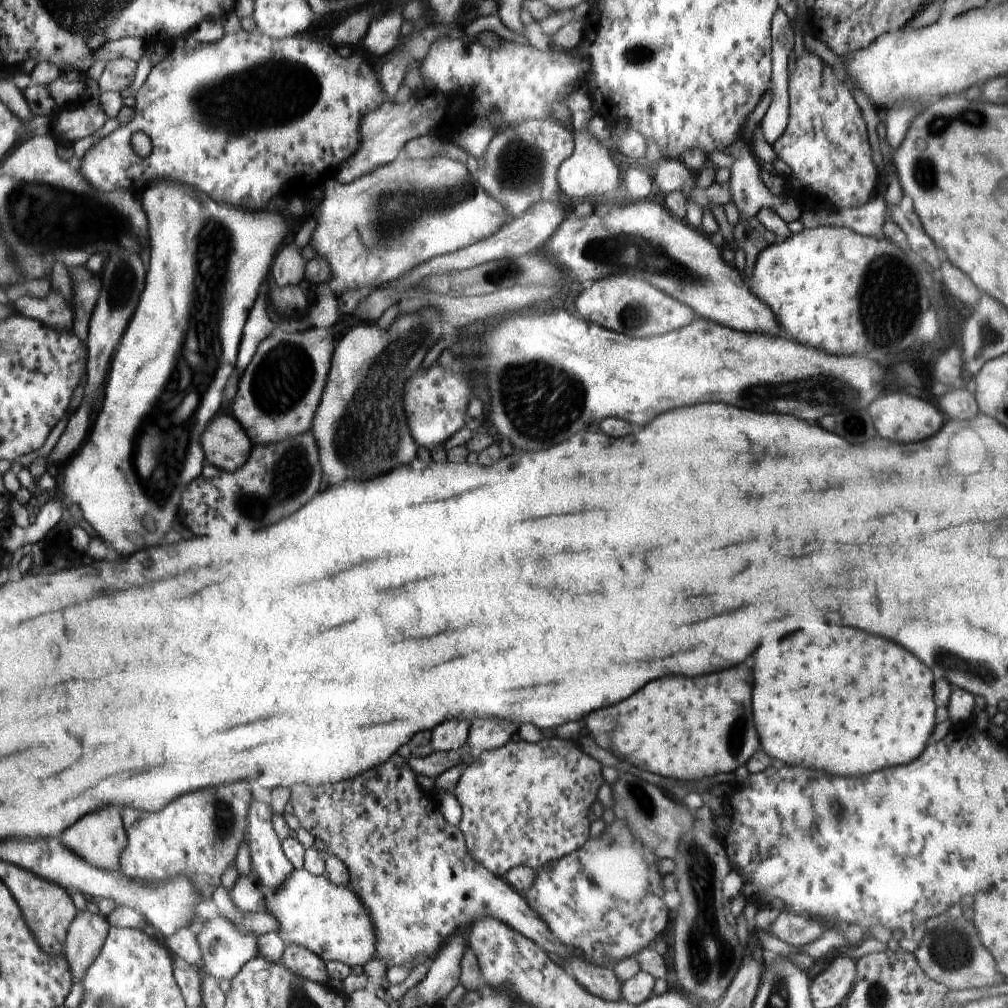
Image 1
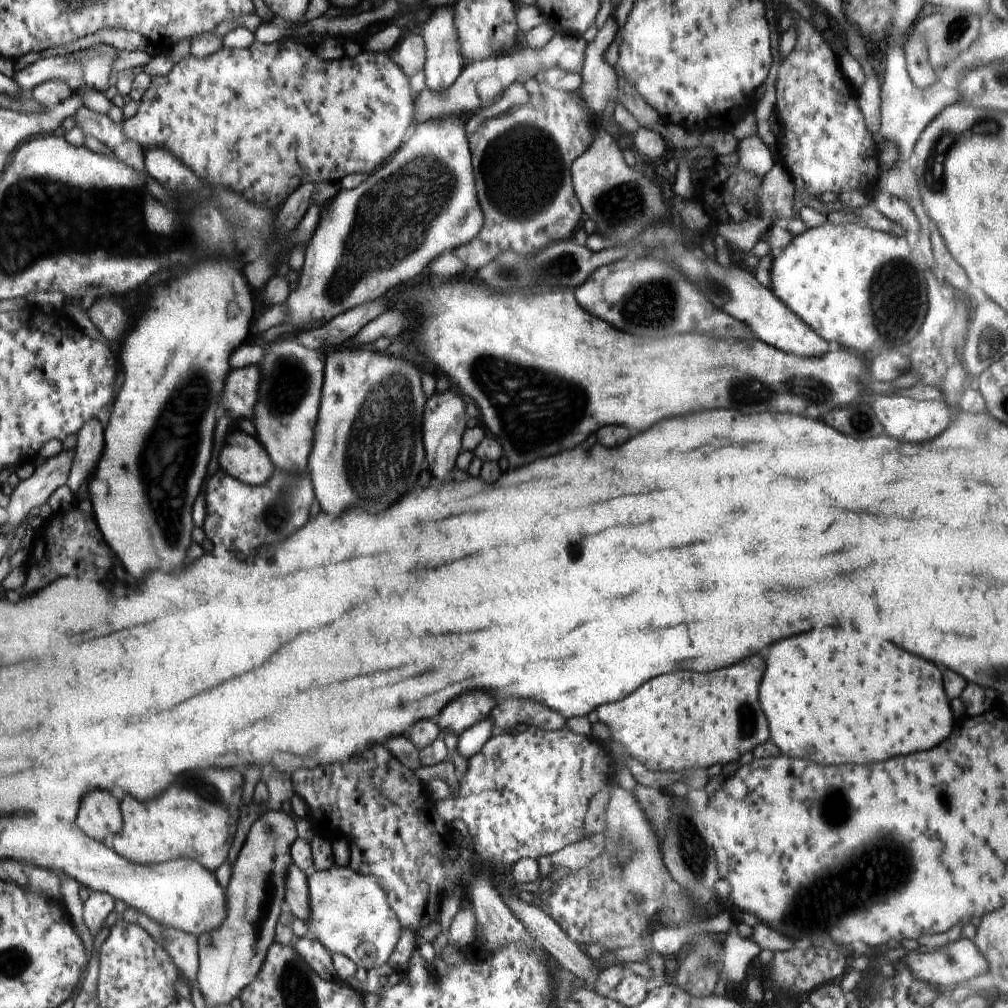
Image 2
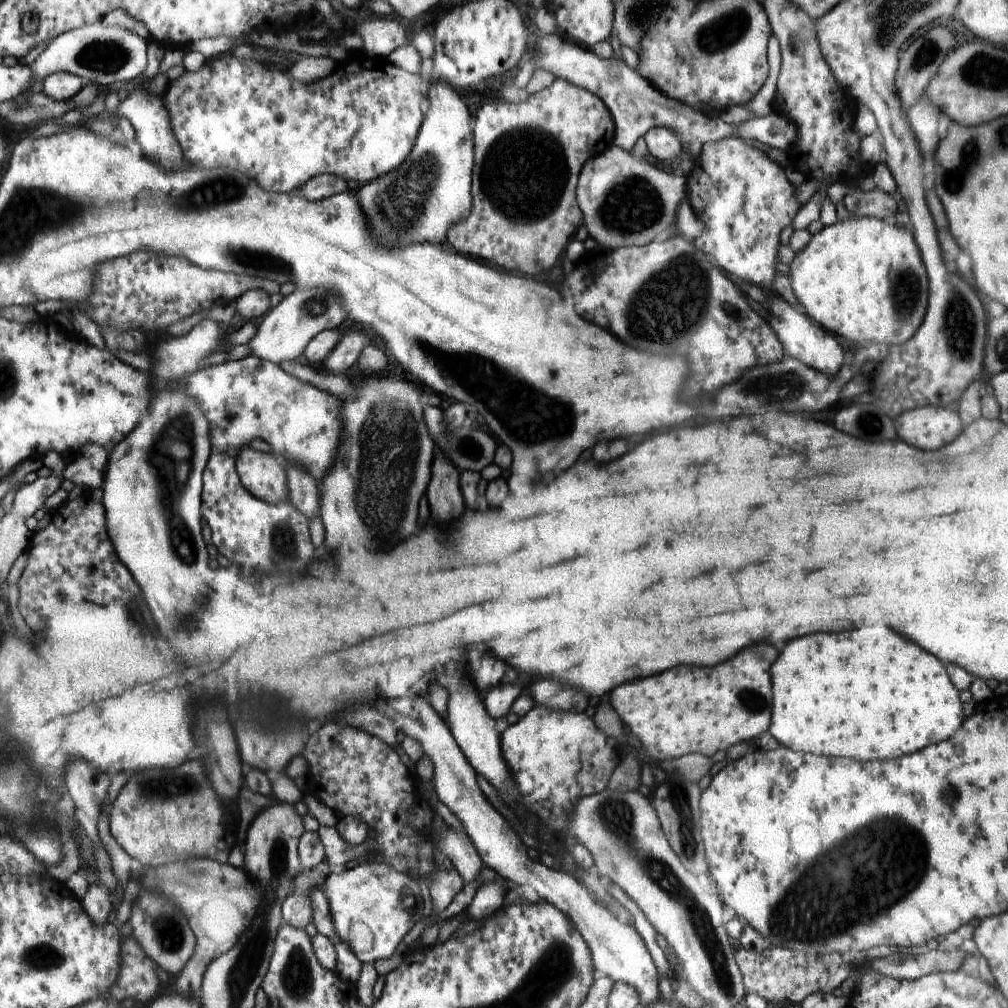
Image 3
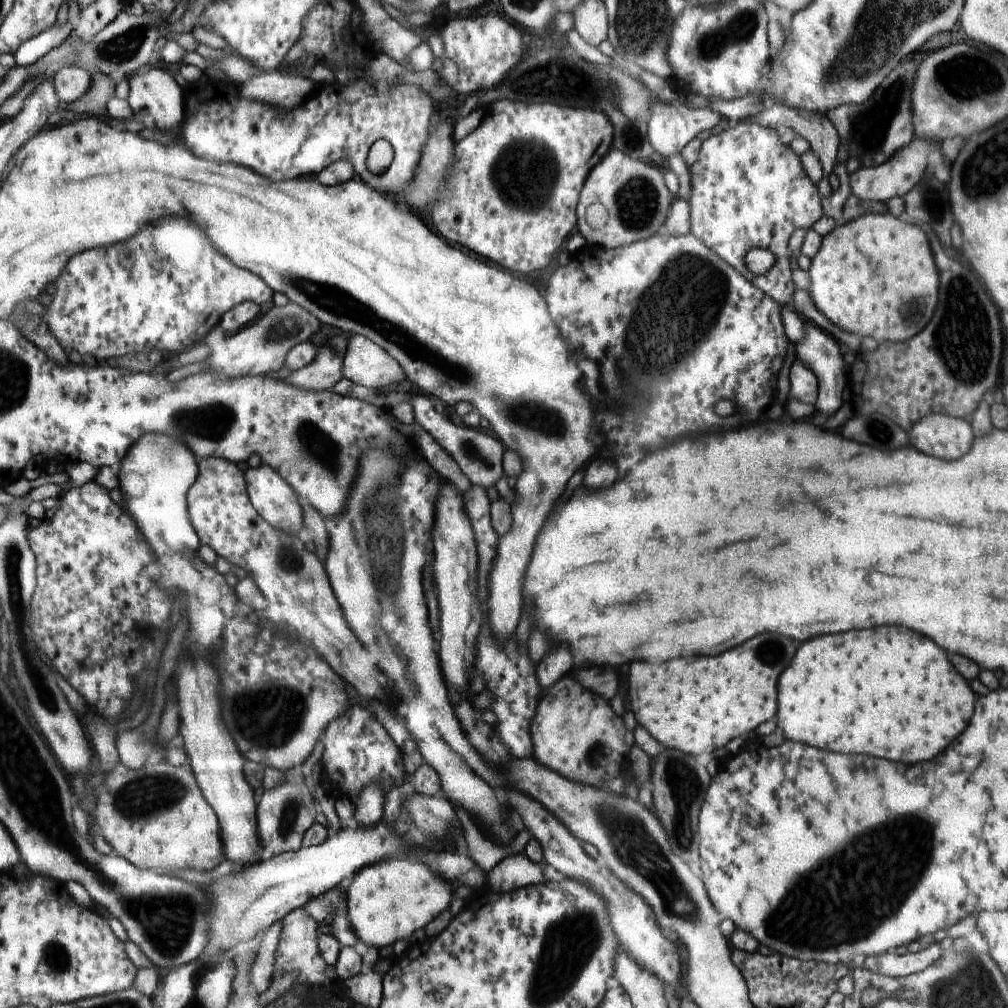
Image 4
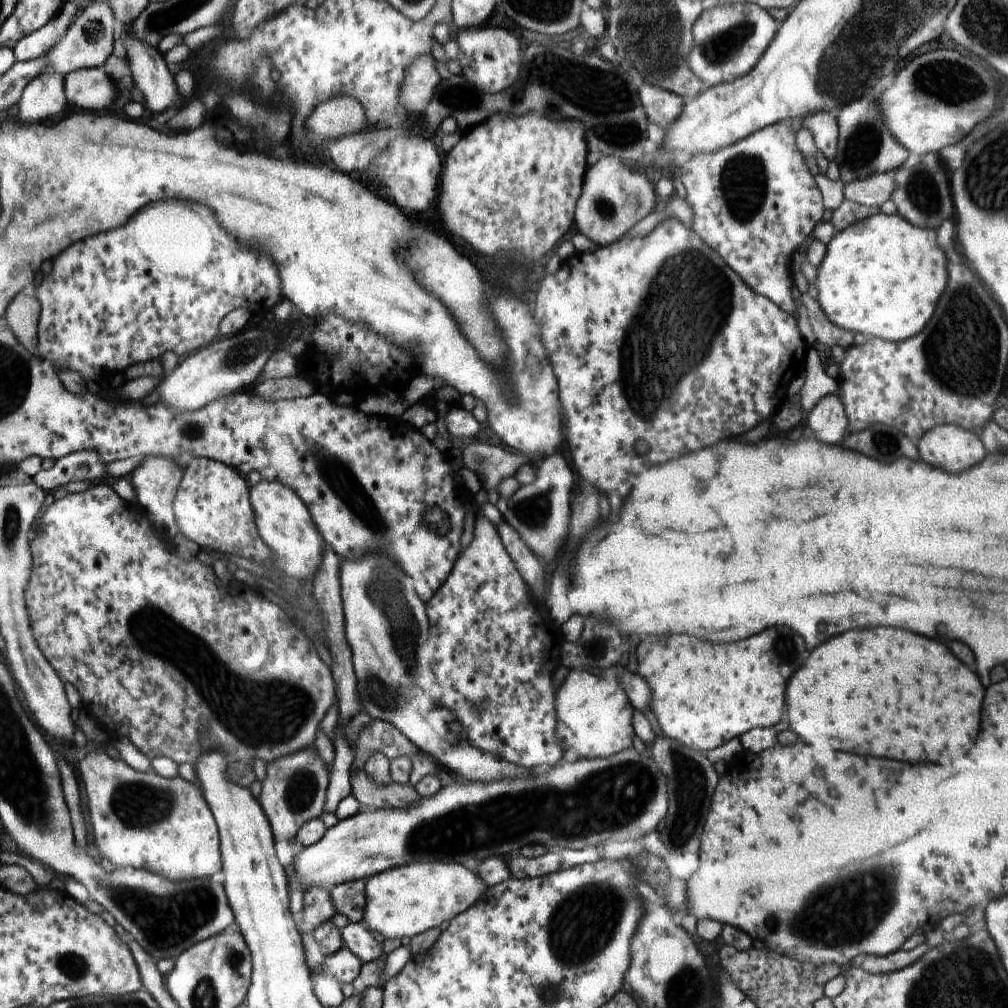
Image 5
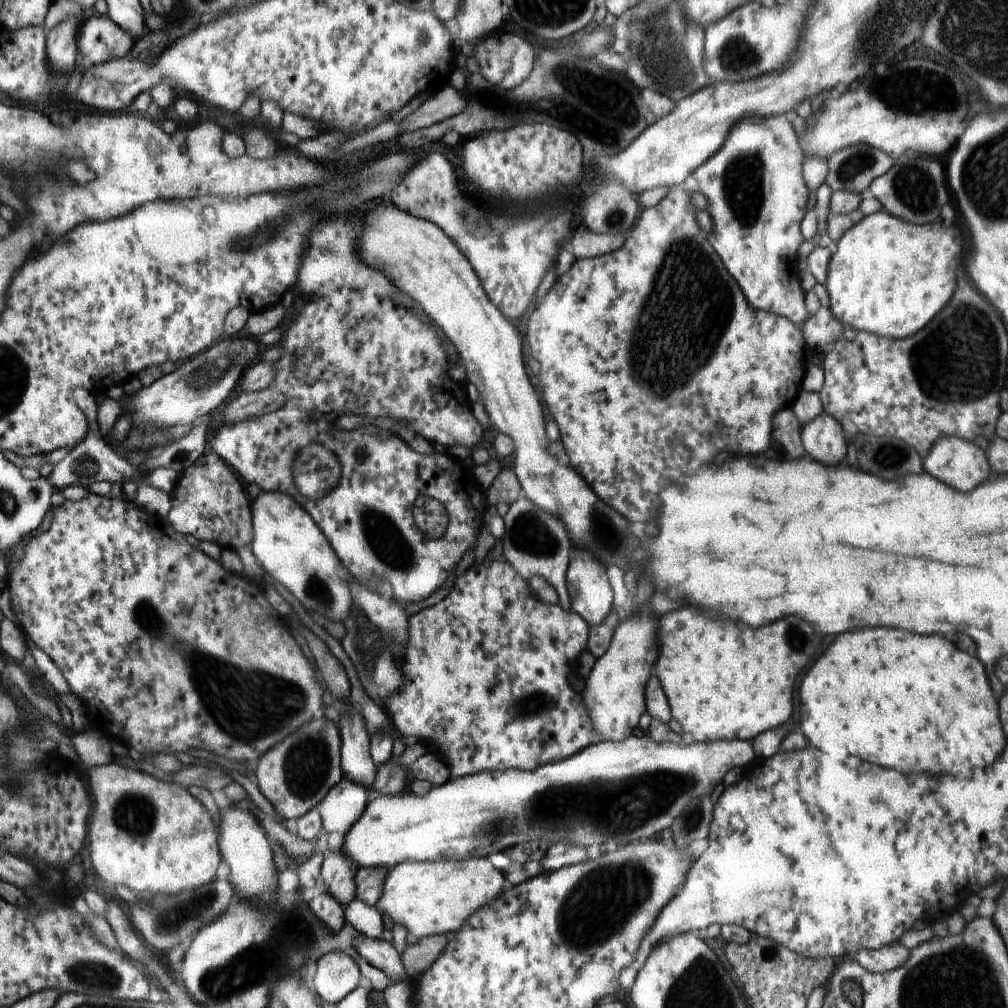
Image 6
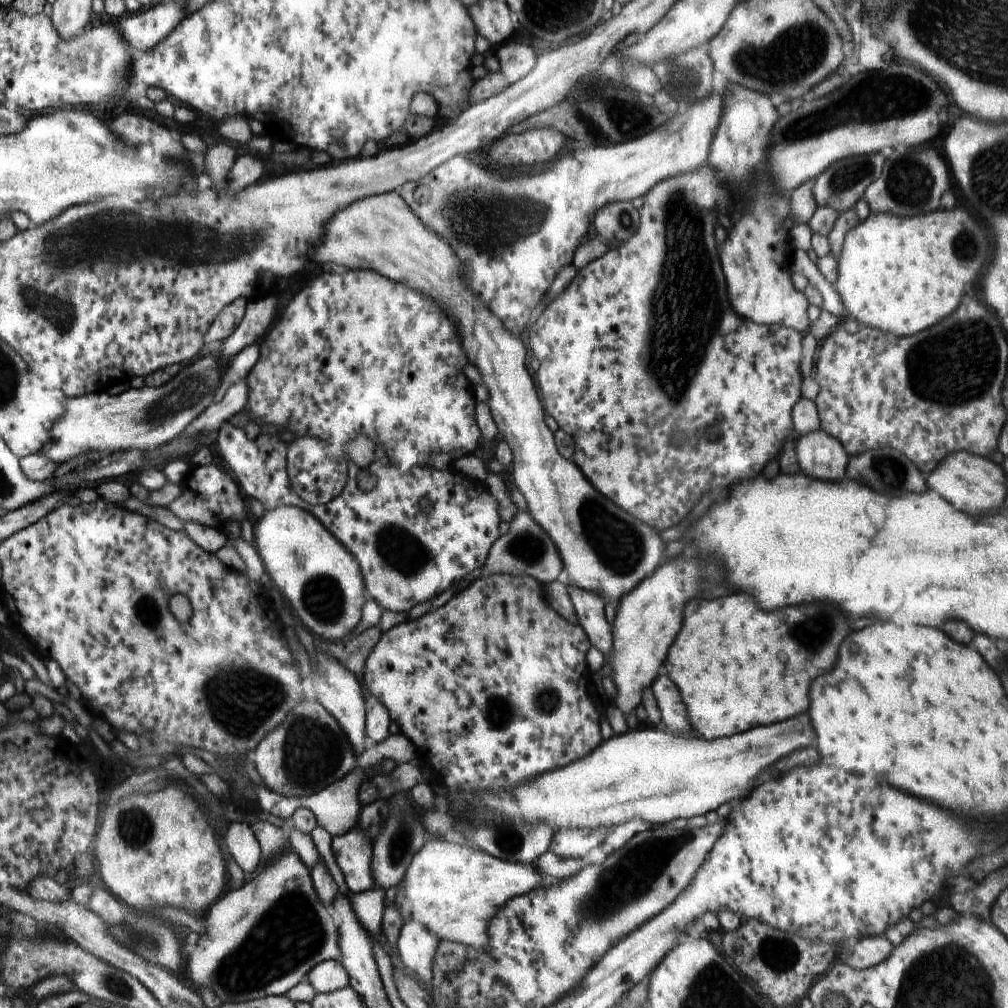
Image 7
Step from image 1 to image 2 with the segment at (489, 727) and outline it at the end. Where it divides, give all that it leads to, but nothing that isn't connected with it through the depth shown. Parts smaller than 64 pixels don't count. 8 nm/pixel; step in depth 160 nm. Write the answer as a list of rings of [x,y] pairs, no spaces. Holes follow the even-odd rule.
[[[506,698],[502,704],[496,704],[488,720],[492,720],[492,726],[500,732],[508,732],[516,724],[530,724],[530,726],[538,726],[554,732],[566,724],[566,720],[560,714],[544,706],[538,706],[534,702],[516,700],[516,698],[514,700]]]

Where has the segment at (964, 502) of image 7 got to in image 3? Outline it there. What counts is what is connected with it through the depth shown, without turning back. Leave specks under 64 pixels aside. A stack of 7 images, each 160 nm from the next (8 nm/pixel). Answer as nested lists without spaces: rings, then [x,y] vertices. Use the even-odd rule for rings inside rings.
[[[926,405],[905,410],[904,414],[898,416],[898,420],[894,418],[894,428],[906,444],[938,450],[960,434],[963,424],[956,411]]]

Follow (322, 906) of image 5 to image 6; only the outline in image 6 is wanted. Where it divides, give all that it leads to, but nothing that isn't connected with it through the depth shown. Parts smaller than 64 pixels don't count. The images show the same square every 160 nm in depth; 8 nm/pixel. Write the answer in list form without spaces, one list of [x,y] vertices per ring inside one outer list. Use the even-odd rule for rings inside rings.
[[[326,851],[323,857],[322,888],[345,908],[356,898],[356,870],[341,851]]]

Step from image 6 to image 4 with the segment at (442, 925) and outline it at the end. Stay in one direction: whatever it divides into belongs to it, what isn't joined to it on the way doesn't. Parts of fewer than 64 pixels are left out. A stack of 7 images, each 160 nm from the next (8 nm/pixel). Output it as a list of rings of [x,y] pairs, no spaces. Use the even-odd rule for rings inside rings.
[[[385,858],[360,870],[347,889],[346,917],[360,942],[377,949],[394,946],[400,938],[408,940],[418,928],[424,928],[450,902],[450,888],[434,876],[432,868],[422,862]]]

